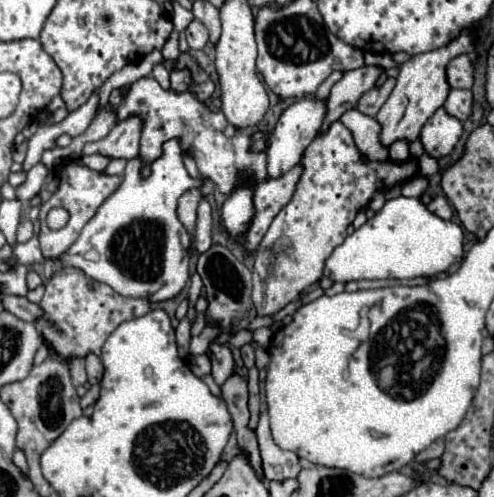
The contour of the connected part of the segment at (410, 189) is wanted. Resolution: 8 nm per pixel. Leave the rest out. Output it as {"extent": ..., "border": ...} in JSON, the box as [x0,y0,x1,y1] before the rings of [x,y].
{"extent":[401,174,429,198],"border":[[[419,174],[419,176],[415,176],[415,178],[411,178],[409,182],[403,184],[401,194],[403,194],[403,196],[417,196],[417,198],[419,198],[421,194],[425,194],[427,186],[429,186],[429,180]]]}

